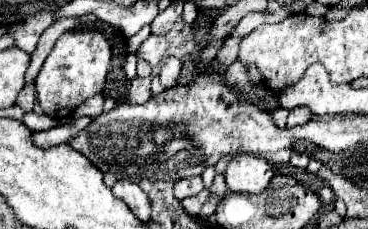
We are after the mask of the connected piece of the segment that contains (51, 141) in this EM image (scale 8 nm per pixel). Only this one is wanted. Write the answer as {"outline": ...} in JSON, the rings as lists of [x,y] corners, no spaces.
{"outline":[[[83,116],[83,118],[75,118],[71,124],[63,124],[51,130],[43,130],[43,132],[33,132],[33,142],[39,148],[53,148],[59,144],[69,144],[81,130],[85,130],[89,126],[91,118]]]}

